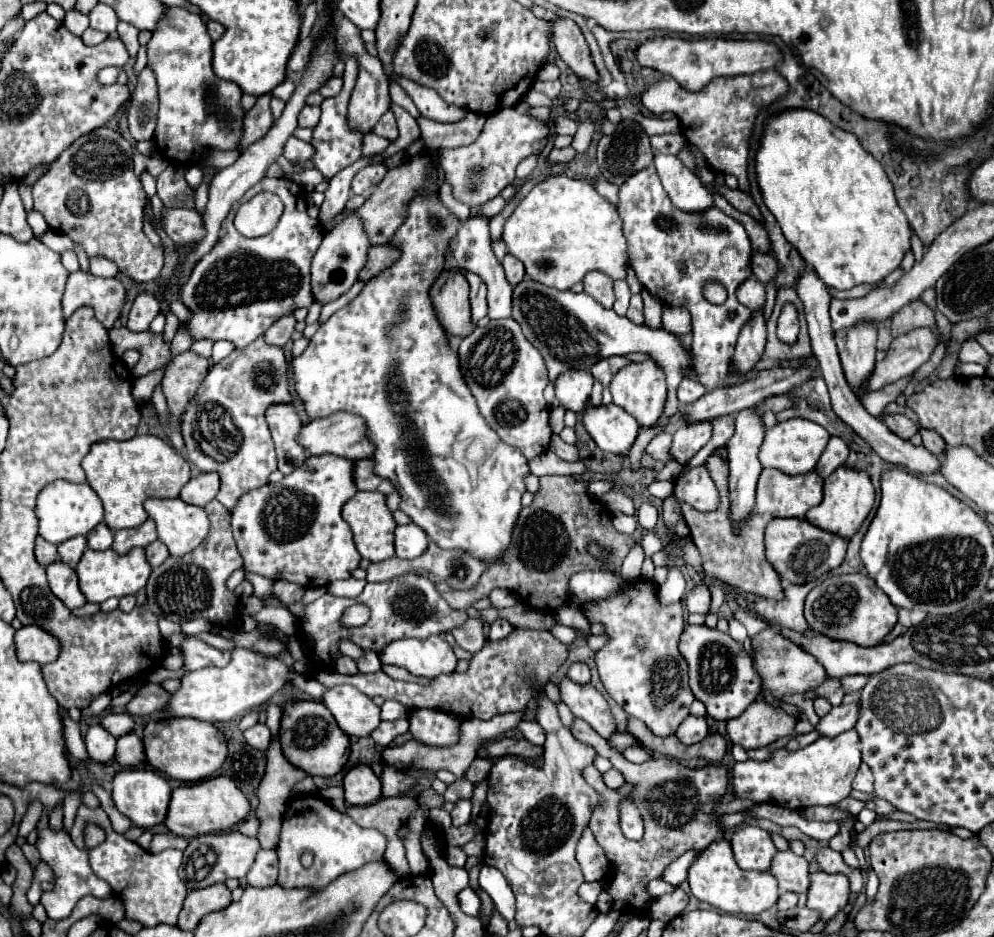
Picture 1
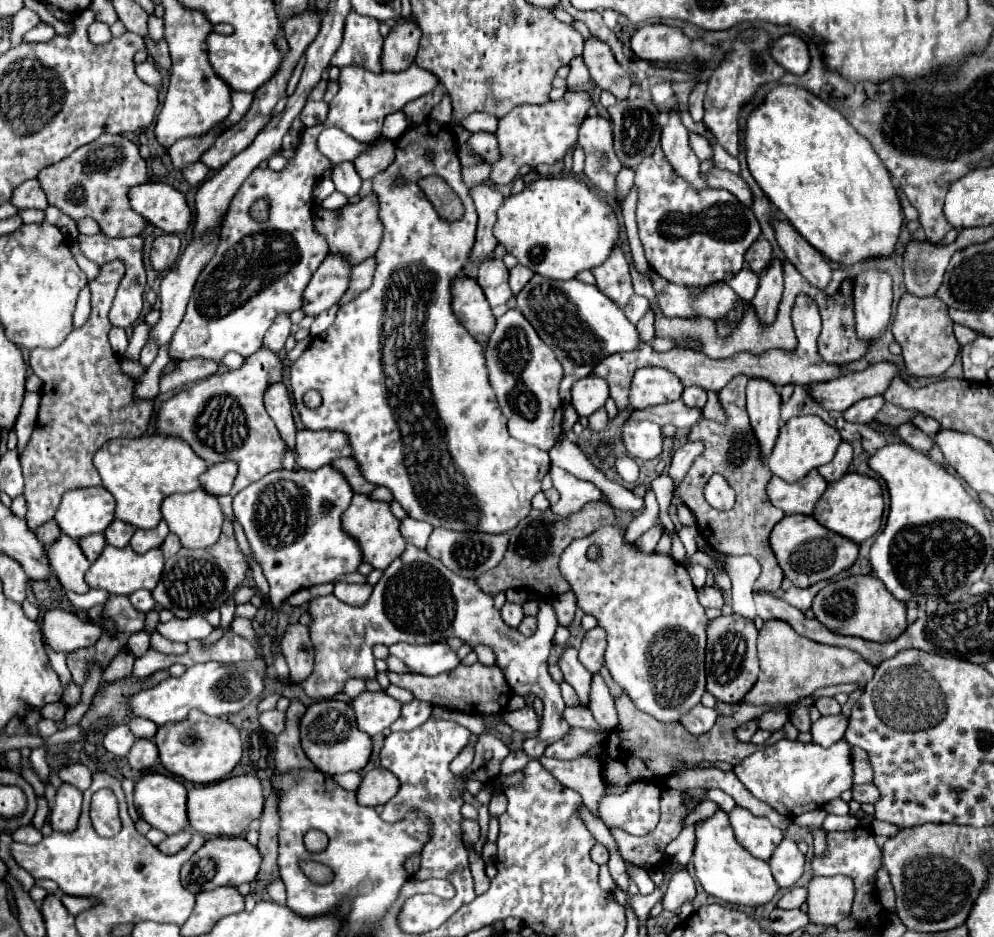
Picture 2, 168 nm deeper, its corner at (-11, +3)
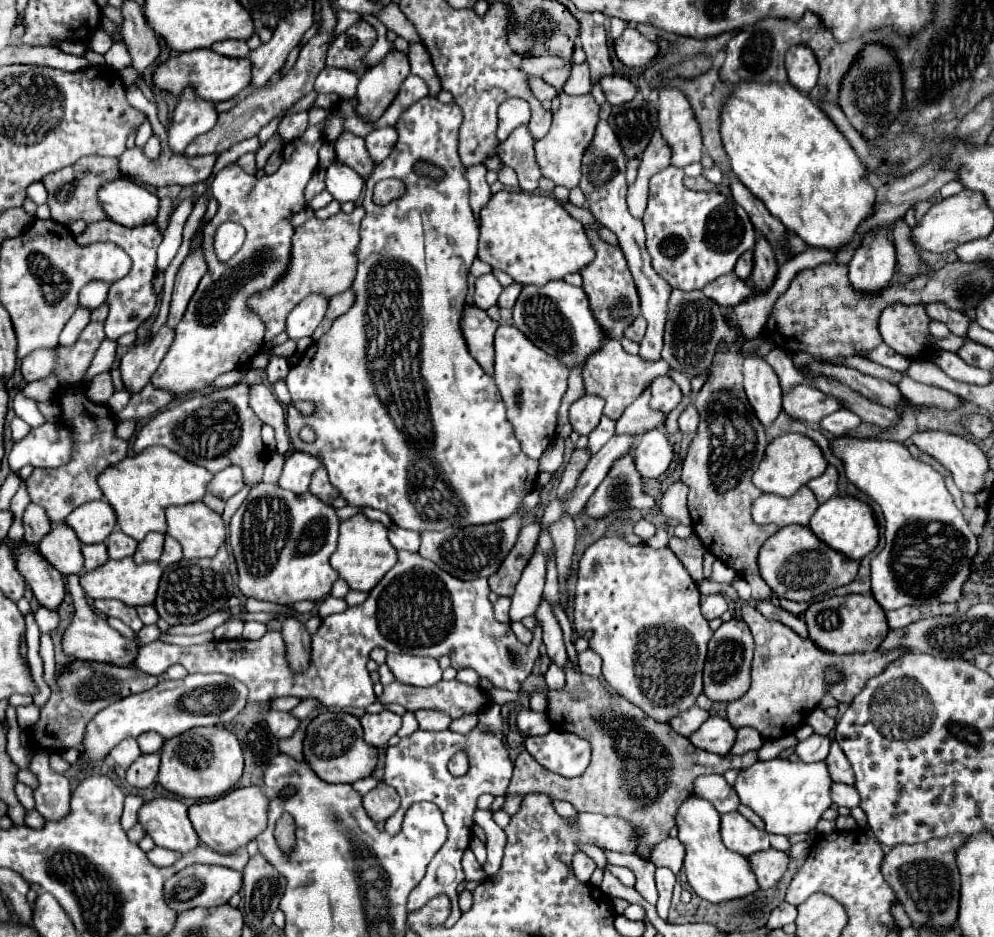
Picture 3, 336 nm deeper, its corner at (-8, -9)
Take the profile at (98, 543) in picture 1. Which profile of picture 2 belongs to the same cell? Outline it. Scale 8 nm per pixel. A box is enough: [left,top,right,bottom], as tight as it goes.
[104,519,134,547]

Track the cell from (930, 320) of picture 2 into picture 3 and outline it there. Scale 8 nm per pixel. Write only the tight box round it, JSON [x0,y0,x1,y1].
[879,305,933,361]

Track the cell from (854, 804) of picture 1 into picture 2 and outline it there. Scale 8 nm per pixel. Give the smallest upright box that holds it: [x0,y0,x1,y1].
[824,797,850,815]

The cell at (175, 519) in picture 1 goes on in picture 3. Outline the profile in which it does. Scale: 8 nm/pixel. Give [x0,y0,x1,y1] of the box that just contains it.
[167,501,227,559]

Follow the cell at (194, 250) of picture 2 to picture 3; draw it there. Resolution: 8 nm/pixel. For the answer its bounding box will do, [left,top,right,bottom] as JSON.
[121,323,175,393]

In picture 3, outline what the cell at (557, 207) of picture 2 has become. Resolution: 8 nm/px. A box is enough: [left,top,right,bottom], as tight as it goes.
[479,191,595,285]

